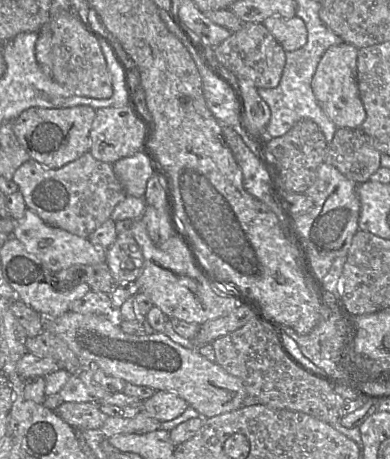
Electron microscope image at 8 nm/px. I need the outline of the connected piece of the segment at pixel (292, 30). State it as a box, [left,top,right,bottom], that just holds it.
[262,16,308,52]

